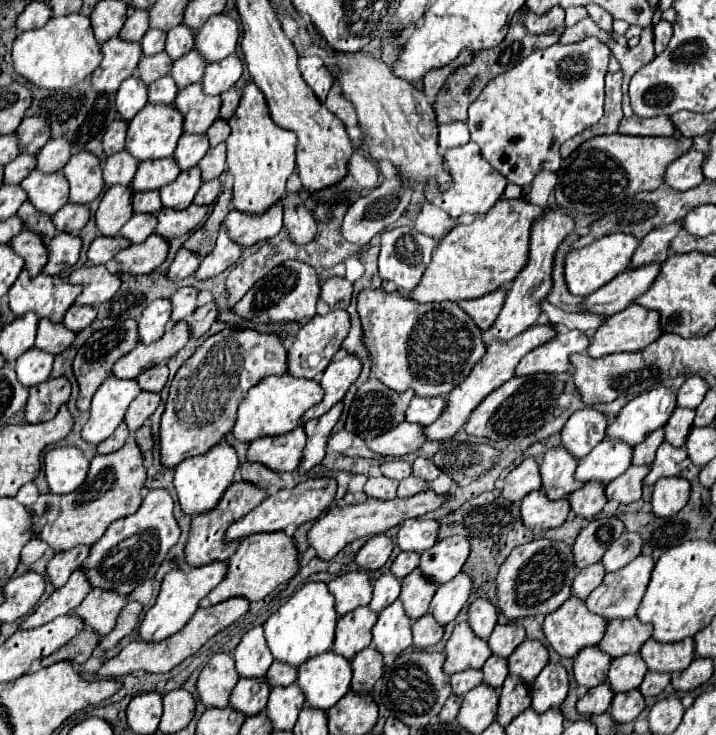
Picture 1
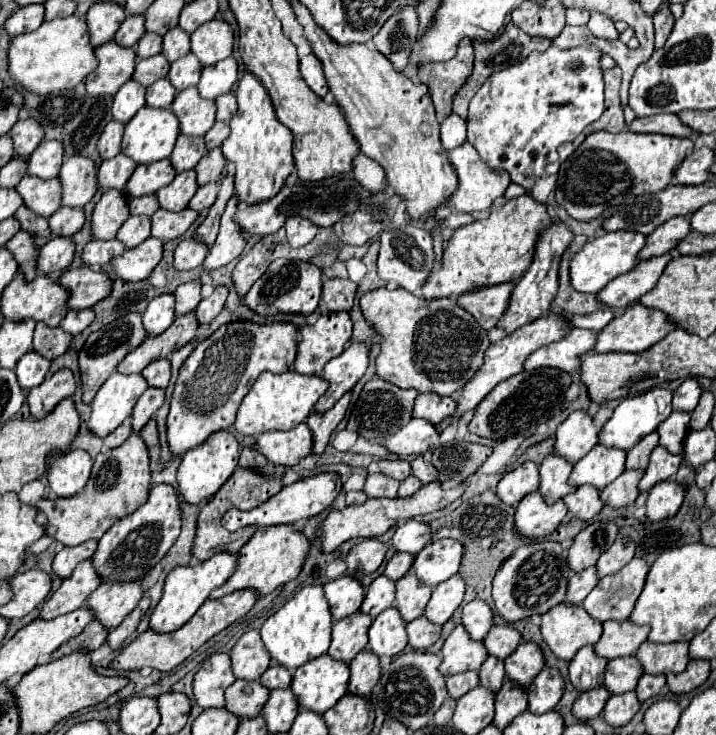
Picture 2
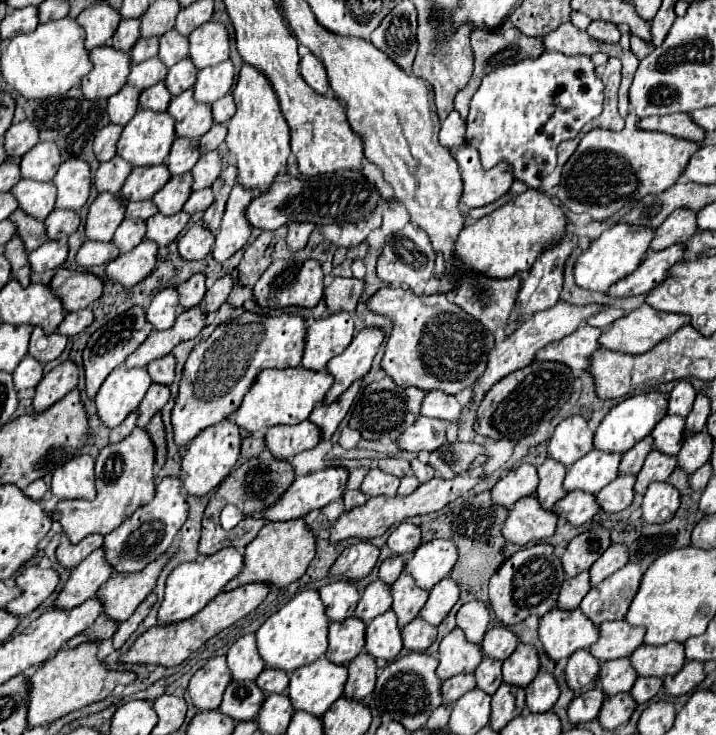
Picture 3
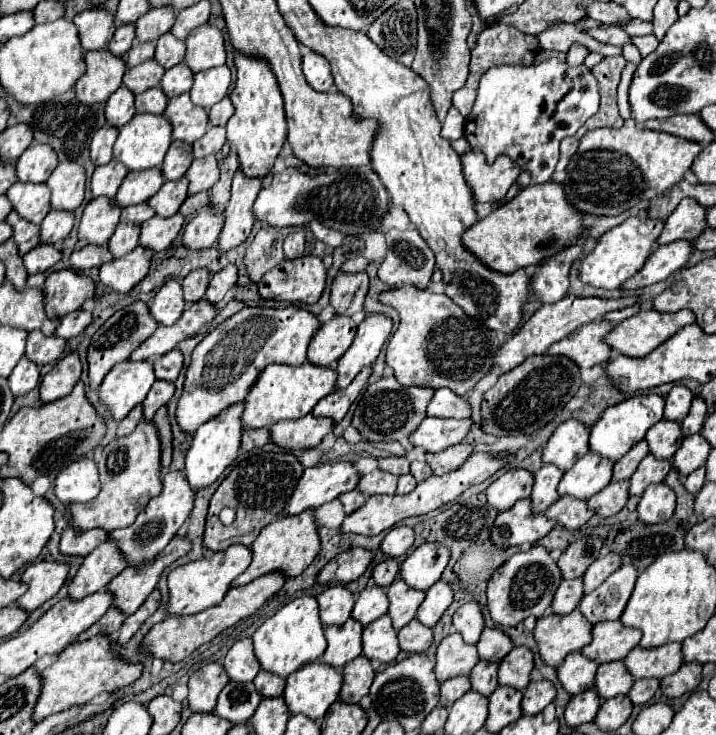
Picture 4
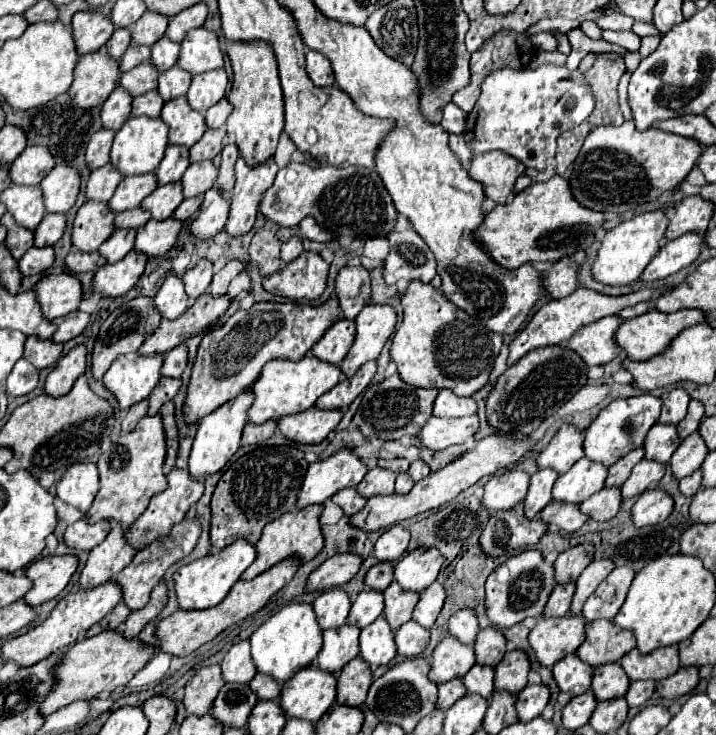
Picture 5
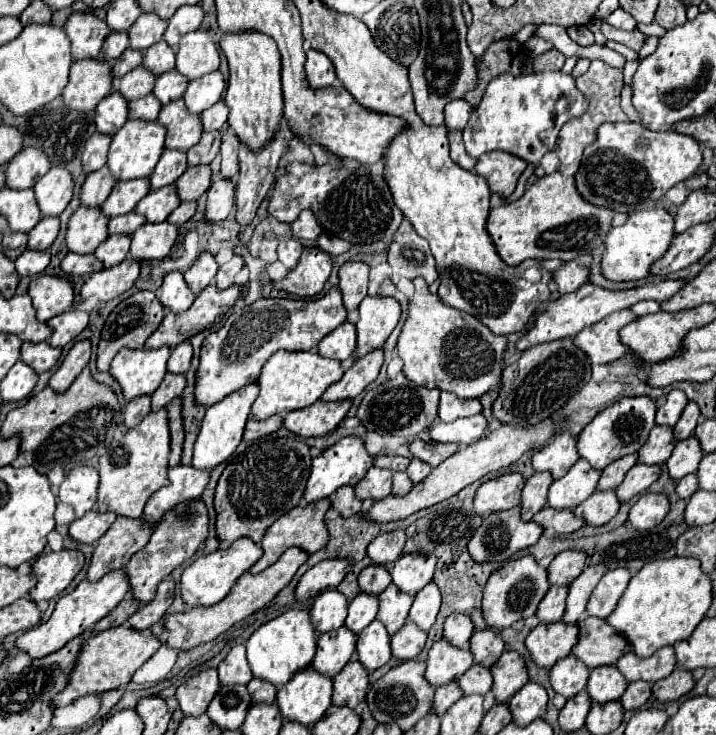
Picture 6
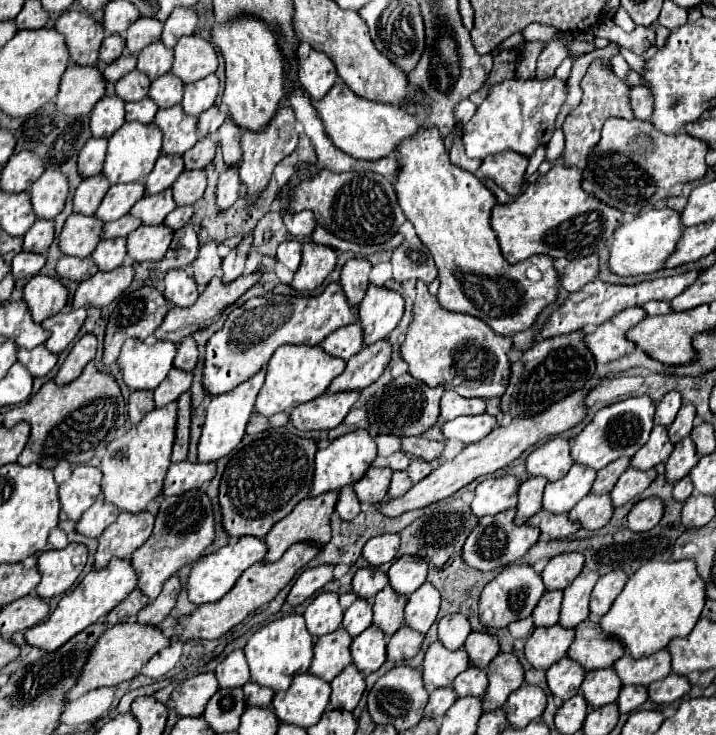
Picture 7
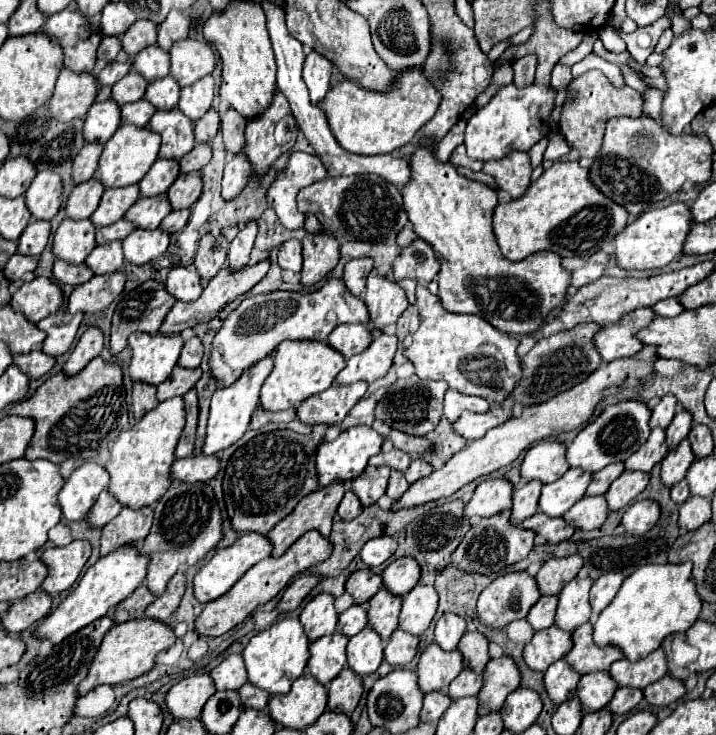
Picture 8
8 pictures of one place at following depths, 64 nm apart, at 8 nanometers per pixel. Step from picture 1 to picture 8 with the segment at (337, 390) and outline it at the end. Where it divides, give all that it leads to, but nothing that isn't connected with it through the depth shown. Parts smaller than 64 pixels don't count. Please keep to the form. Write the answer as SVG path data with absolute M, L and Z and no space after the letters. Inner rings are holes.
M374 270L368 276L364 302L368 304L368 312L376 330L386 330L386 326L394 324L408 306L404 288Z

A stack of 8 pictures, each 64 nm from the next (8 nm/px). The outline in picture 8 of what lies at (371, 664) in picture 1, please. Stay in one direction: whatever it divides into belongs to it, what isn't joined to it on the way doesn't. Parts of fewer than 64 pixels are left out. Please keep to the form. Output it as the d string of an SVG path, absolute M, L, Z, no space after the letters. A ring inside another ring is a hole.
M344 668L332 682L326 684L328 690L328 710L352 714L362 696L362 680L352 674L350 668Z

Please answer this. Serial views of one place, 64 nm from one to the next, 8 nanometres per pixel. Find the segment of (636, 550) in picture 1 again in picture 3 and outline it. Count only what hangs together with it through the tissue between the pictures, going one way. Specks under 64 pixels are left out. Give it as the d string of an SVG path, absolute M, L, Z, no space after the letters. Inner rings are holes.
M620 544L610 546L590 568L590 586L594 588L596 584L600 584L604 578L608 578L610 574L614 574L616 570L620 570L624 564L628 562L628 550Z

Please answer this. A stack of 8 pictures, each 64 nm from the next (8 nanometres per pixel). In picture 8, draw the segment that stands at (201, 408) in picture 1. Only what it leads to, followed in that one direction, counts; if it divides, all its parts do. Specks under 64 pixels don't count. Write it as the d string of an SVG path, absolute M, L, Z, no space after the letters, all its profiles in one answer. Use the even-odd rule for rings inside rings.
M330 278L322 288L306 294L276 290L248 296L234 312L228 314L222 328L214 336L210 354L212 376L228 386L240 376L244 368L272 354L282 340L326 340L338 324L348 322L370 324L370 316L364 300L354 296L340 278Z

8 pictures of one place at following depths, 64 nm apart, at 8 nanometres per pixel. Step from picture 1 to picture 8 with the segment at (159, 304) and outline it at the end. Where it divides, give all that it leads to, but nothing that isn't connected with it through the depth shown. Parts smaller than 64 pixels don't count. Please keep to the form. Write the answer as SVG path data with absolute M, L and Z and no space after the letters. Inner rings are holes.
M176 266L168 274L166 288L178 300L196 300L202 294L200 274L196 274L194 266Z

